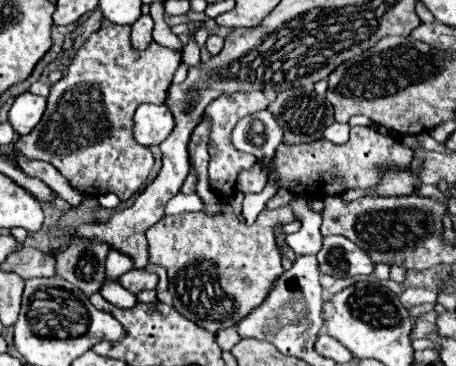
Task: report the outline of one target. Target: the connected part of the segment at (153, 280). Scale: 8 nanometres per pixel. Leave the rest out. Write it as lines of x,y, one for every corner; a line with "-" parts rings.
130,270
130,272
126,272
126,274
120,278
120,282
122,282
122,286
124,286
126,290
130,290
130,292
136,294
136,292
140,292
140,290
144,290
144,288
154,290
156,284
158,284
158,276
146,272
146,270

